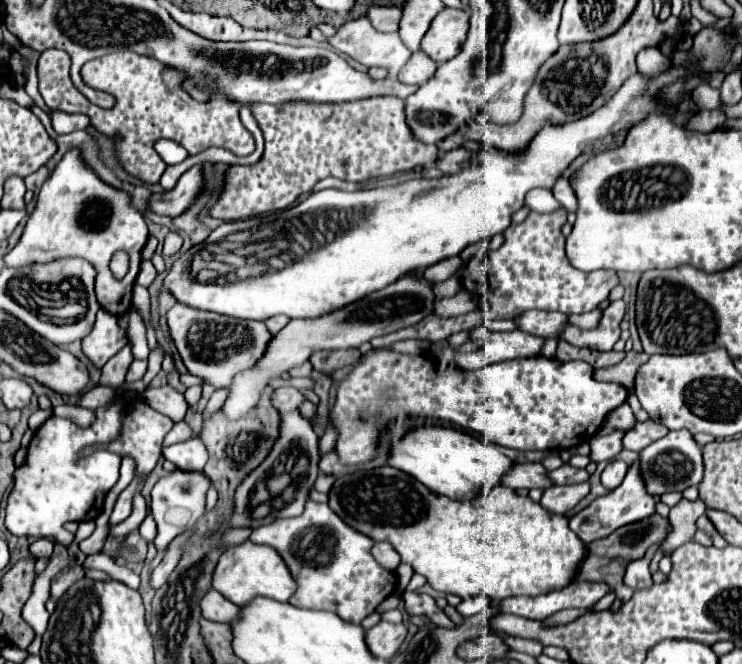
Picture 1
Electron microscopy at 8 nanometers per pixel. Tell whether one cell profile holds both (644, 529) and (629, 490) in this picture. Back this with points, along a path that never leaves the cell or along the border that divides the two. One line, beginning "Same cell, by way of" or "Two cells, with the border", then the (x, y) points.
Two cells, with the border (587, 543), (594, 542), (599, 538), (605, 538), (605, 536), (614, 532), (617, 528), (625, 526), (625, 524), (644, 520), (656, 511)

